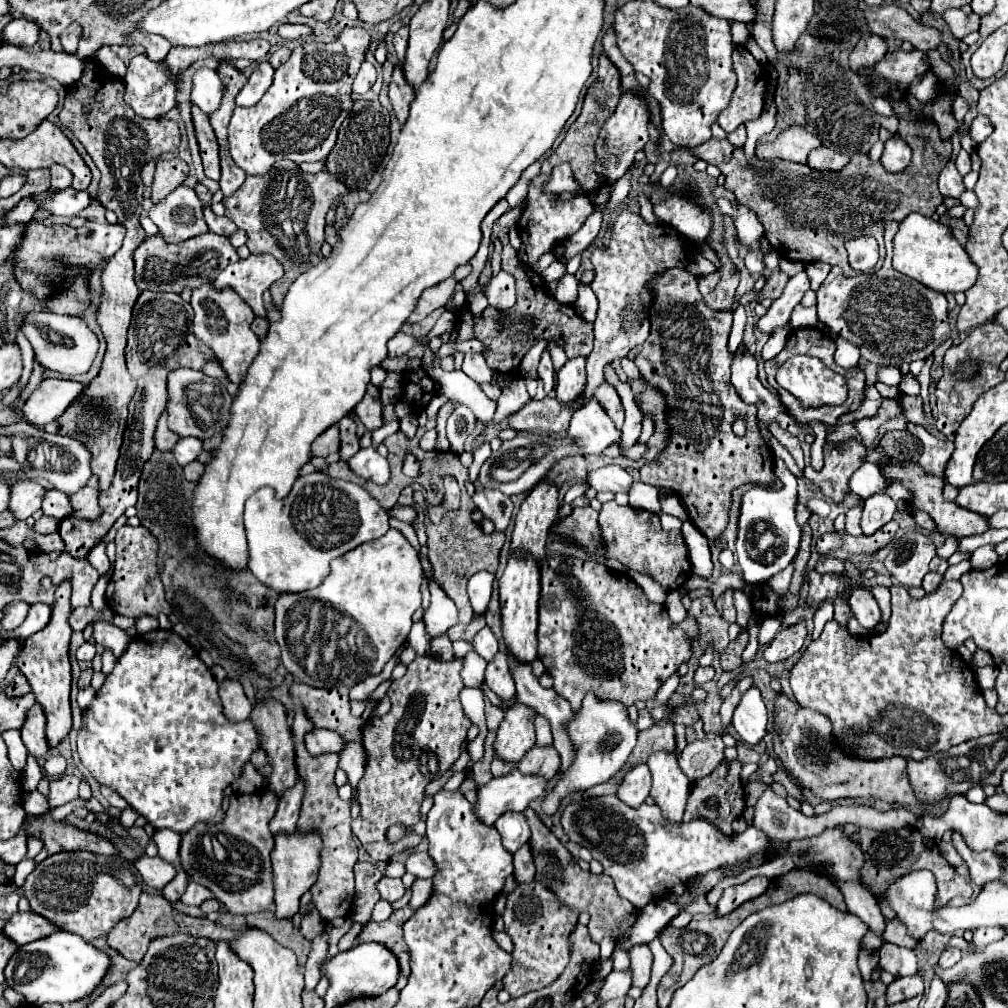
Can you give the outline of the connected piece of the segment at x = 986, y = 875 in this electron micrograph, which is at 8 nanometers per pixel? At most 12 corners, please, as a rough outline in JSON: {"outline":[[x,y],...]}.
{"outline":[[954,830],[952,846],[984,886],[1000,878],[1000,858],[990,850],[974,852]]}

